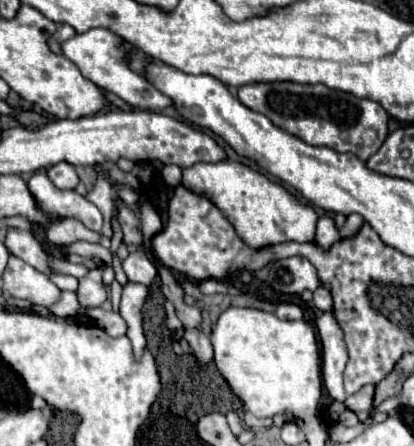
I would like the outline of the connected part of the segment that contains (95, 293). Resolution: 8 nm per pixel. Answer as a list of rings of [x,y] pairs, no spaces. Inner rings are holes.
[[[95,256],[93,262],[97,266],[91,268],[85,278],[79,280],[79,288],[77,288],[77,298],[79,298],[83,308],[101,306],[107,300],[107,288],[105,288],[103,280],[101,280],[101,276],[103,276],[103,260]]]

